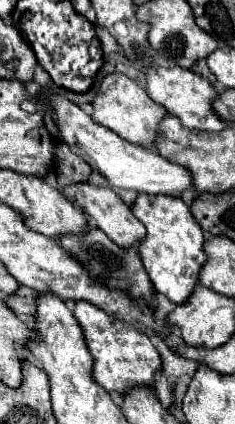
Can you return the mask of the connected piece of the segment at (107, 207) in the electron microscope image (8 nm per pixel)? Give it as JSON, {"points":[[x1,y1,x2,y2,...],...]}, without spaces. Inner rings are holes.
{"points":[[90,181,76,185,76,201,86,211,92,225,98,225,114,243,130,247,146,235,146,227,132,215,120,195]]}

